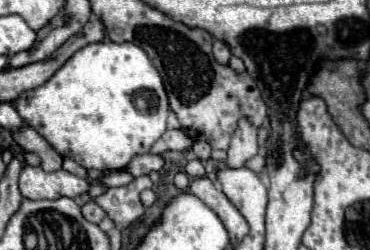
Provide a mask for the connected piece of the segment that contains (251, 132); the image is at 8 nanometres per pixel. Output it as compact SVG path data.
M242 116L238 120L236 132L232 136L226 164L228 166L244 166L244 162L256 154L258 154L258 128L250 122L248 116Z

